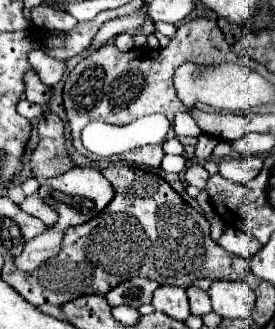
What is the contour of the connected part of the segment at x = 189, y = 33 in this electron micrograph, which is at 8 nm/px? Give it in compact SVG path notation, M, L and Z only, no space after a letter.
M196 19L196 21L188 21L180 25L174 37L170 39L170 45L164 49L138 47L130 51L120 51L116 49L114 43L106 43L100 49L92 51L70 71L64 83L64 93L62 93L74 149L90 157L90 151L80 141L80 131L90 121L126 125L150 113L162 113L170 121L174 121L174 115L178 111L188 111L188 107L184 107L182 101L176 97L174 83L172 83L174 71L180 65L190 61L214 63L216 59L238 61L240 57L232 53L216 21L210 21L210 19Z

